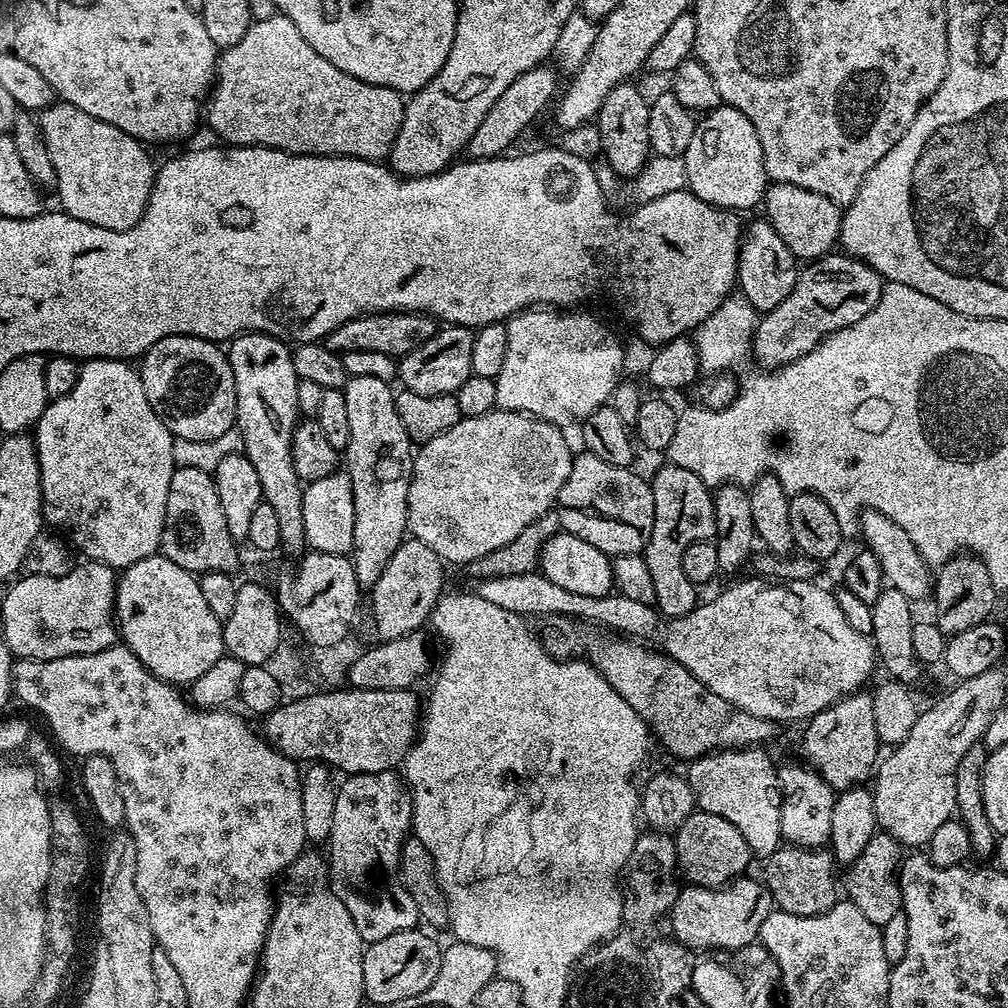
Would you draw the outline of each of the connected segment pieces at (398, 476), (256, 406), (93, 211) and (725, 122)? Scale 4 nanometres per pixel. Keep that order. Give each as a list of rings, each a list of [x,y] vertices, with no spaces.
[[[354,376],[344,383],[342,389],[350,426],[346,471],[354,490],[354,542],[350,559],[354,566],[354,574],[362,586],[371,586],[378,582],[382,570],[386,570],[386,562],[394,558],[394,550],[398,550],[408,532],[408,491],[412,477],[414,442],[406,434],[402,418],[398,418],[396,392],[392,387],[393,385],[386,380]]]
[[[245,332],[236,336],[226,348],[230,370],[234,370],[234,390],[236,391],[236,422],[235,427],[240,433],[245,456],[250,458],[250,466],[258,473],[258,482],[262,482],[264,491],[263,503],[273,508],[280,524],[280,548],[283,551],[300,554],[305,551],[306,526],[302,526],[302,498],[304,488],[302,481],[294,470],[292,461],[292,435],[298,423],[298,386],[300,379],[294,374],[292,348],[287,343],[264,332]]]
[[[60,102],[44,109],[38,123],[46,150],[50,150],[50,162],[54,162],[59,207],[69,220],[96,230],[126,232],[135,227],[151,202],[158,171],[148,157],[149,149],[118,126],[95,120],[72,104]]]
[[[721,106],[707,113],[697,123],[694,138],[690,138],[690,146],[686,146],[683,154],[686,166],[686,185],[702,202],[714,208],[740,210],[736,208],[752,208],[761,203],[770,183],[764,169],[762,142],[758,142],[758,130],[754,130],[754,122],[742,114],[742,110]]]

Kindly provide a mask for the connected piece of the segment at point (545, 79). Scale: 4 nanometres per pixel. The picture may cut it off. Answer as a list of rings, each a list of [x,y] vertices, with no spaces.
[[[549,66],[531,68],[522,78],[516,78],[510,84],[506,94],[490,106],[490,114],[482,118],[481,125],[474,132],[474,138],[468,143],[467,155],[474,160],[494,160],[509,151],[508,148],[540,115],[544,112],[544,107],[552,100],[552,95],[556,92],[556,72]]]

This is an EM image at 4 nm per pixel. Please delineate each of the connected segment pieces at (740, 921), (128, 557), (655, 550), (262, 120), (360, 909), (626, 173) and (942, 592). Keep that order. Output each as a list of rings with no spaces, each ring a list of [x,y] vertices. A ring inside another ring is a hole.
[[[737,878],[731,884],[723,888],[703,888],[697,884],[688,884],[681,887],[676,893],[676,901],[670,913],[672,920],[671,935],[679,940],[685,948],[697,950],[696,948],[746,948],[760,935],[762,922],[769,914],[772,896],[759,879]]]
[[[85,360],[79,365],[80,374],[74,388],[64,397],[51,401],[40,415],[40,421],[34,426],[36,453],[40,463],[40,481],[44,495],[43,513],[49,529],[66,537],[68,544],[81,557],[97,564],[105,564],[117,570],[129,568],[134,562],[142,562],[142,558],[150,558],[160,552],[162,530],[166,526],[166,494],[170,494],[170,478],[176,473],[174,462],[173,434],[166,430],[162,418],[154,414],[150,406],[150,398],[146,398],[146,386],[142,386],[139,371],[131,363],[122,360]]]
[[[665,463],[663,467],[658,469],[656,477],[651,477],[650,480],[654,494],[654,530],[650,530],[650,538],[642,555],[646,562],[646,570],[650,570],[650,582],[654,586],[654,594],[656,595],[655,607],[661,617],[677,618],[685,616],[698,603],[697,585],[692,584],[690,578],[686,578],[686,570],[682,570],[682,554],[686,554],[686,550],[690,546],[694,546],[694,542],[712,540],[715,537],[716,519],[712,505],[712,492],[709,485],[704,484],[702,478],[698,478],[698,474],[690,474],[690,470],[682,470],[680,466],[674,466],[670,463]]]
[[[278,14],[266,22],[252,23],[246,30],[246,38],[242,38],[242,42],[238,46],[223,49],[218,60],[214,89],[206,106],[206,124],[209,124],[224,139],[221,141],[225,145],[237,148],[277,148],[283,152],[291,152],[294,156],[349,156],[359,160],[380,162],[391,153],[394,146],[396,135],[402,126],[405,103],[405,97],[401,93],[395,92],[393,88],[374,86],[362,82],[350,74],[342,74],[342,70],[335,68],[331,62],[326,62],[326,58],[322,58],[322,54],[318,54],[318,50],[314,50],[314,46],[310,46],[310,42],[306,42],[302,38],[298,26],[294,26],[294,22],[290,22],[290,18]]]
[[[396,770],[348,776],[345,781],[336,790],[334,826],[326,841],[328,881],[369,945],[421,923],[418,906],[400,880],[400,848],[412,827],[412,794]]]
[[[625,82],[614,87],[602,102],[601,110],[597,113],[594,123],[600,132],[600,150],[603,159],[608,159],[607,167],[621,178],[631,178],[647,165],[650,155],[648,143],[650,142],[650,110],[649,101],[635,88],[632,82]]]
[[[957,554],[939,565],[934,576],[934,600],[936,596],[936,616],[934,623],[947,637],[956,636],[962,630],[985,623],[996,608],[998,589],[994,586],[990,570],[976,556]]]

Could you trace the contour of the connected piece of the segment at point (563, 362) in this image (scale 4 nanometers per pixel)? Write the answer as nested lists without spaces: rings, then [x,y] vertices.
[[[525,310],[516,313],[507,321],[508,337],[510,346],[506,346],[506,359],[502,361],[502,370],[496,375],[496,389],[498,398],[496,399],[496,408],[501,412],[524,412],[528,416],[533,416],[539,420],[545,420],[556,425],[557,428],[567,429],[567,424],[579,425],[590,414],[594,414],[599,408],[605,407],[612,399],[612,391],[622,379],[620,371],[624,368],[624,348],[620,345],[620,340],[603,324],[600,320],[595,320],[588,312],[584,310]]]

